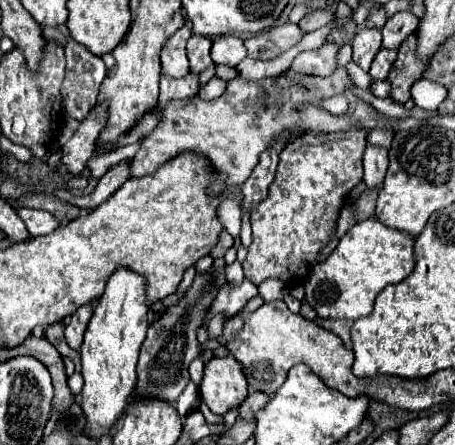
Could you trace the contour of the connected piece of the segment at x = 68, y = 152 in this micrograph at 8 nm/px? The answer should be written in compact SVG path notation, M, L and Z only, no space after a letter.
M97 102L95 110L79 124L75 134L63 144L61 162L69 168L71 174L81 174L87 166L87 160L95 154L97 138L101 128L107 124L107 102Z

